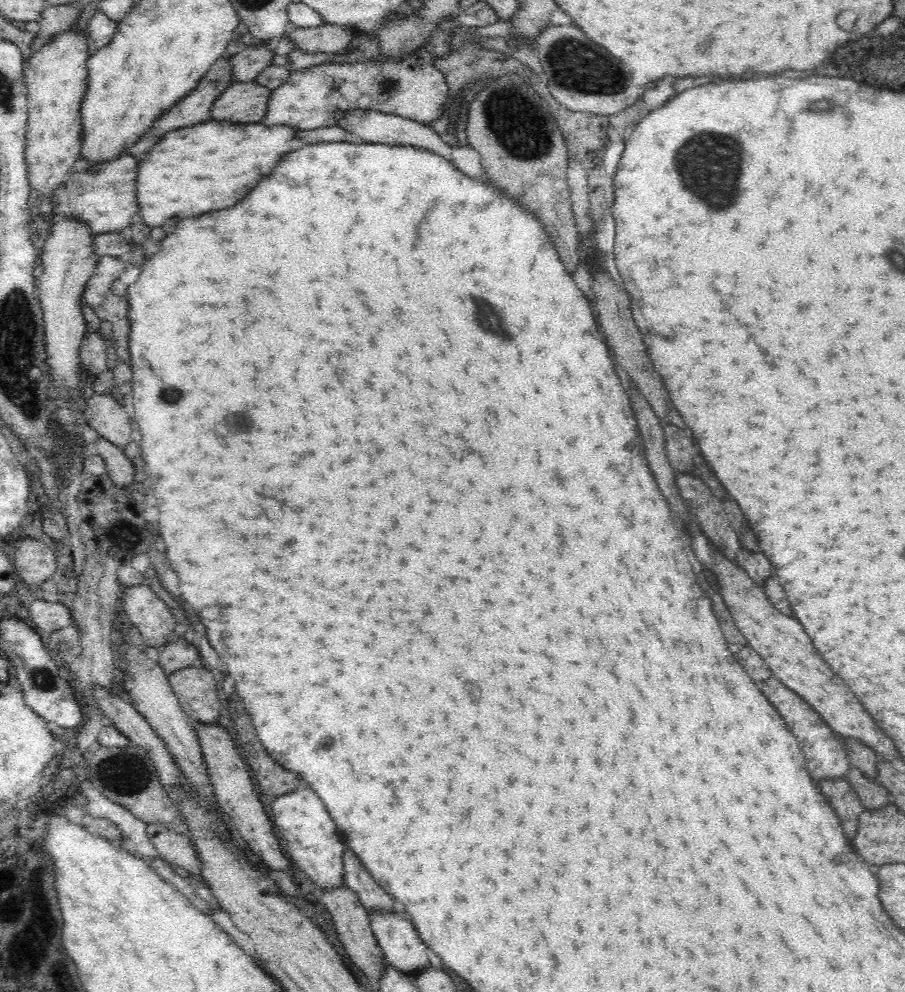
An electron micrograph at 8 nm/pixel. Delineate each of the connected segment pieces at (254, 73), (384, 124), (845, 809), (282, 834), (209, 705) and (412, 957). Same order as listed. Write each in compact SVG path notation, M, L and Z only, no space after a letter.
M262 42L258 47L252 47L252 45L242 48L240 52L230 58L232 65L231 70L231 82L250 82L253 81L267 66L270 66L271 58L274 56L269 49L272 49L272 45L268 47L268 44Z
M346 109L343 111L334 111L331 118L335 120L335 125L344 129L348 133L354 133L360 136L364 141L373 143L412 145L424 150L432 151L449 161L452 160L452 153L448 146L442 141L440 135L432 128L424 125L417 120L412 120L392 113L380 112L372 109Z
M839 778L823 780L817 785L828 800L828 804L836 810L836 814L844 826L844 834L853 841L858 833L859 817L865 809L851 784L846 778Z
M301 786L276 795L270 810L274 813L275 835L282 842L283 852L292 864L300 867L318 888L337 887L344 883L345 843L324 802L310 786Z
M184 668L169 677L173 693L182 710L197 723L219 724L222 704L216 693L216 682L204 668Z
M392 909L368 910L367 915L387 964L414 975L429 963L426 945L410 917Z

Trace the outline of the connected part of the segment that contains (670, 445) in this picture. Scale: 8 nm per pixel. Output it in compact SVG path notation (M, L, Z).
M666 426L664 429L665 447L671 467L675 472L693 475L694 460L700 456L696 444L686 436L684 430L676 426Z

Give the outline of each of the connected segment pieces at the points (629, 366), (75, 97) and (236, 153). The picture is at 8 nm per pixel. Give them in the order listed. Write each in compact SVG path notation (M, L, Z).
M591 258L588 259L588 263L593 270L592 277L595 279L595 290L597 292L597 299L594 300L594 310L596 311L597 322L601 325L603 335L606 340L610 342L616 359L619 364L622 364L622 368L631 376L634 387L639 393L648 400L648 404L653 408L656 416L660 418L660 422L666 422L666 416L668 416L668 402L670 402L670 396L668 396L668 390L662 382L662 378L652 378L656 376L648 356L646 356L646 348L642 344L642 336L634 324L634 320L630 318L632 312L630 312L630 298L620 290L620 287L616 285L614 277L612 277L605 270L595 270L593 264L591 264Z
M76 27L62 29L54 34L42 48L29 58L30 65L25 68L25 83L27 88L27 138L25 159L28 163L30 188L36 188L41 193L39 198L54 196L56 189L72 172L72 165L82 158L81 149L84 142L82 133L82 102L88 90L88 58L91 57L89 37L80 33Z
M211 119L166 132L150 148L148 160L137 162L137 219L153 229L236 204L260 176L272 170L282 154L290 152L288 142L295 132L288 126L268 129L261 122L240 124Z

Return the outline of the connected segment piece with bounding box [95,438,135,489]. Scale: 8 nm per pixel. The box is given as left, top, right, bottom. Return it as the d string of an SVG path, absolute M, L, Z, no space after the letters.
M98 438L95 442L98 454L104 459L105 474L116 488L132 488L135 470L132 461L125 455L124 449L114 446L111 442Z

